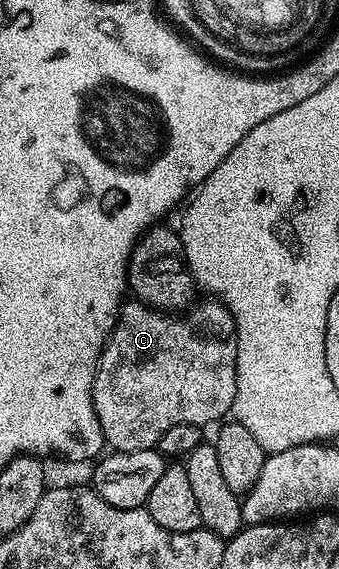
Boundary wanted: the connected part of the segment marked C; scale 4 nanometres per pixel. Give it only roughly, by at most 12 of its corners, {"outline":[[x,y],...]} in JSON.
{"outline":[[123,301],[94,407],[114,450],[236,400],[228,308]]}

